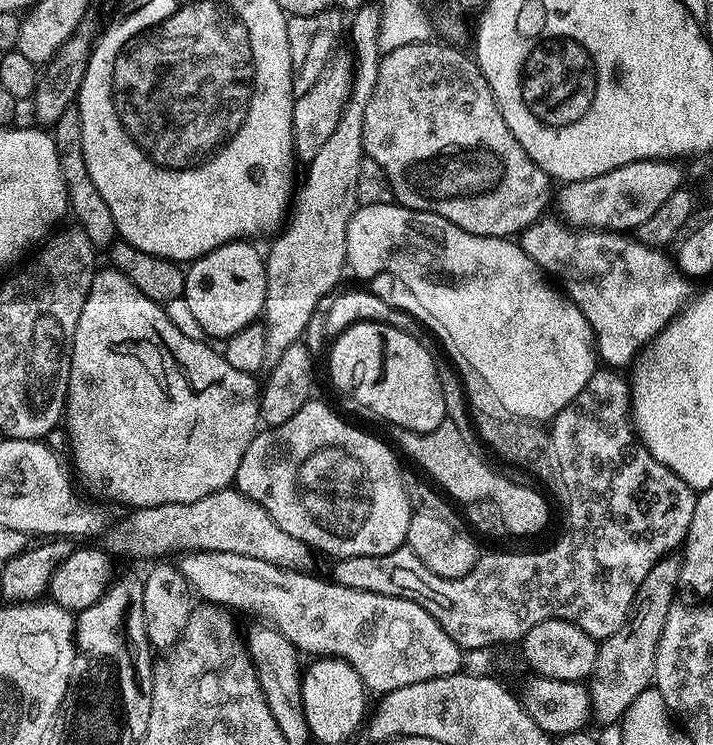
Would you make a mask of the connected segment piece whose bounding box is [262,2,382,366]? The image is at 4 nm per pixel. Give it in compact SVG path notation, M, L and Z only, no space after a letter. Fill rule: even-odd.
M366 2L361 8L355 9L350 16L350 36L352 32L352 92L348 96L348 104L338 118L338 126L334 134L330 134L322 150L314 154L314 158L307 161L308 177L304 185L299 185L294 196L294 203L290 208L290 215L286 223L279 229L276 241L266 248L266 302L262 313L262 327L266 334L265 365L271 366L286 354L286 350L297 343L305 335L307 324L315 312L337 291L336 283L346 276L348 251L346 250L346 230L350 226L350 218L356 213L358 201L358 170L364 161L364 147L362 146L362 124L366 114L366 104L376 89L378 82L378 66L381 52L378 50L378 28L382 26L380 8Z

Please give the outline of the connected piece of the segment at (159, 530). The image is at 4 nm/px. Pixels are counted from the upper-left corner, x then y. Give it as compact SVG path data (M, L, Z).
M232 486L206 494L206 498L198 498L198 502L137 508L127 514L129 516L117 528L109 527L102 536L103 547L117 557L158 556L180 548L181 553L214 550L226 554L246 554L246 558L262 558L280 568L304 570L309 567L309 546L294 538L294 534L282 530L282 526L278 526L278 522L274 522L274 518L270 518L258 502Z

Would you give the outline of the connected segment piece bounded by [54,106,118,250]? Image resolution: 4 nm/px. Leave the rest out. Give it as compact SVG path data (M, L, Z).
M71 106L62 113L62 118L54 126L56 137L56 149L58 150L58 162L62 166L62 178L66 182L66 194L71 215L76 215L75 223L90 238L92 245L97 250L107 250L116 243L118 233L114 226L114 218L110 215L110 206L102 199L98 186L90 178L90 170L86 170L86 154L82 142L82 118L79 107Z

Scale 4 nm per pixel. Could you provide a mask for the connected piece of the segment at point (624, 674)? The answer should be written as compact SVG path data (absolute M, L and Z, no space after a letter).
M669 554L663 556L663 558L656 563L654 570L650 570L650 574L646 574L646 578L642 578L642 586L638 586L636 591L636 599L632 601L632 611L628 614L628 620L623 624L617 632L612 636L607 636L598 644L598 658L594 662L594 670L590 677L590 691L592 694L592 714L595 723L600 723L600 726L607 726L609 724L620 724L624 719L626 710L630 710L630 702L634 702L634 698L638 698L638 694L642 694L642 690L653 687L656 678L656 655L658 654L658 642L662 638L662 630L666 626L666 618L668 617L668 611L673 608L674 601L672 600L676 596L676 588L681 587L680 575L682 574L682 566L680 565L681 557L676 554Z

